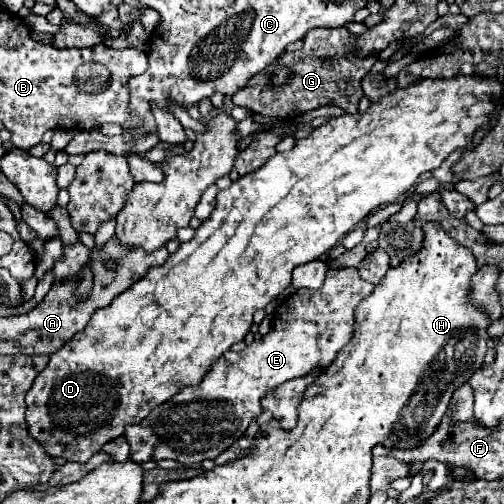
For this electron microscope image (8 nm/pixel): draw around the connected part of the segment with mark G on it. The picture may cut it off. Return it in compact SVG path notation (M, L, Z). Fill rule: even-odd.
M347 28L311 30L303 40L305 40L305 46L301 50L287 52L285 56L281 56L281 62L277 60L277 64L267 66L267 70L255 74L247 82L247 88L241 88L233 96L233 104L277 120L297 118L299 114L305 114L313 108L327 106L327 104L335 104L345 112L353 114L363 96L361 78L371 70L377 56L373 54L367 58L359 58L357 36L351 34ZM279 64L289 70L289 80L283 86L271 86L271 76Z

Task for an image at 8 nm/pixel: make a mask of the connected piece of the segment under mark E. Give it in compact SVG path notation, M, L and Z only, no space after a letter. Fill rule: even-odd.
M343 268L343 270L329 270L327 280L323 284L321 290L307 290L301 288L297 290L293 296L285 298L289 300L289 304L281 304L279 312L273 320L273 328L267 336L255 340L251 346L247 346L241 352L233 352L227 350L221 358L215 360L215 364L211 366L211 372L207 372L201 380L201 384L197 384L195 388L181 388L171 400L167 400L167 404L161 404L159 408L155 408L151 412L151 416L147 416L147 420L143 420L143 424L131 426L125 432L125 438L131 446L131 460L135 462L149 462L149 460L163 460L163 458L171 458L177 460L181 464L185 464L187 468L201 464L207 458L215 458L219 456L223 450L227 450L237 438L241 438L249 424L255 422L261 414L261 398L269 392L275 390L279 384L293 380L293 378L301 378L307 376L315 370L323 370L327 368L327 364L331 364L331 360L335 360L339 348L343 348L343 344L347 344L347 340L351 338L351 328L355 324L355 308L357 304L367 298L373 292L373 284L365 282L357 268Z

